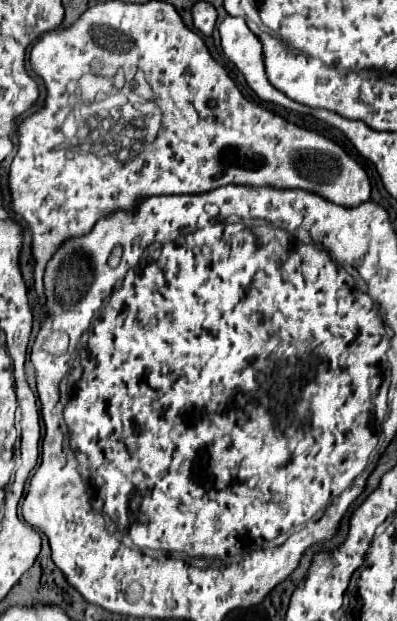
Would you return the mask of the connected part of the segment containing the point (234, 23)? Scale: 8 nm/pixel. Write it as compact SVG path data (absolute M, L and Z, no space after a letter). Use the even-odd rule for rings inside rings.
M226 16L224 22L218 26L218 30L220 30L220 46L222 46L224 56L226 56L226 58L228 58L228 60L244 74L248 86L250 86L262 100L280 104L280 106L284 106L284 108L288 108L288 110L296 110L296 112L312 110L312 108L308 108L308 106L304 106L304 104L298 104L296 100L290 100L284 92L280 92L278 88L274 88L274 86L268 82L268 78L266 78L266 74L264 74L264 54L262 54L262 44L260 44L260 40L256 38L256 34L246 26L246 20L244 20L244 18Z

